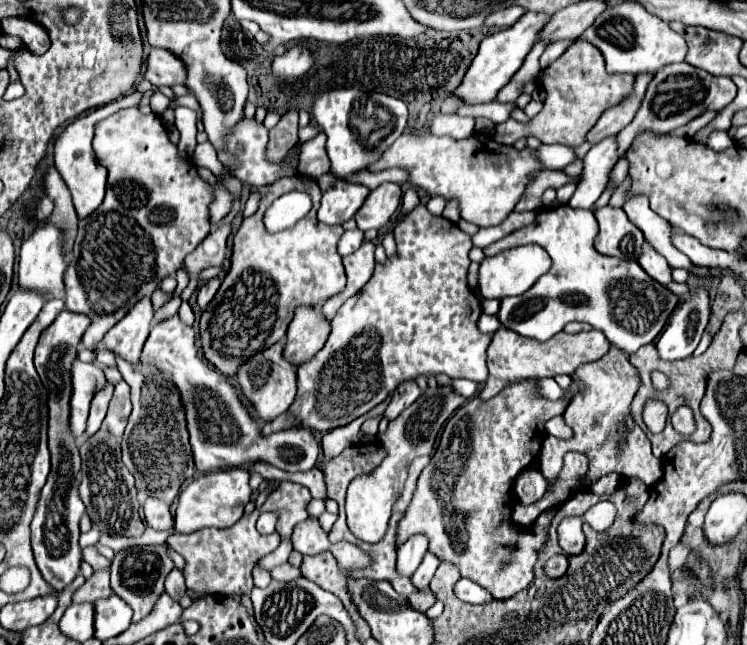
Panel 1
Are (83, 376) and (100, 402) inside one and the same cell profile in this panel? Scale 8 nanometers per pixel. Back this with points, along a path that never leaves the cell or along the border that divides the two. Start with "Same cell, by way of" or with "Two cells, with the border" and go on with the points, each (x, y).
Two cells, with the border (84, 438), (92, 399), (99, 390), (105, 387), (107, 380)

